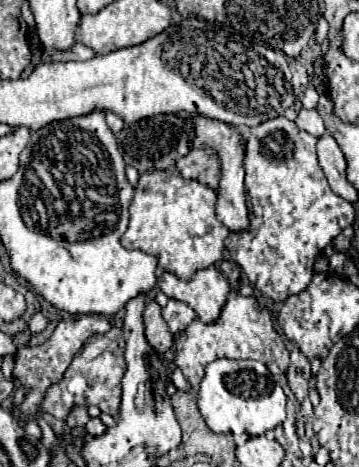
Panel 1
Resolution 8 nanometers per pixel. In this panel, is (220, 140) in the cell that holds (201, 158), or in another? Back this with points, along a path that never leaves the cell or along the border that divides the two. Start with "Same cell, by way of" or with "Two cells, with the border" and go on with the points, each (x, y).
Two cells, with the border (191, 148), (206, 148), (208, 146), (212, 147), (212, 149), (215, 149), (218, 152), (222, 164), (222, 174), (219, 180), (219, 187), (217, 192)

